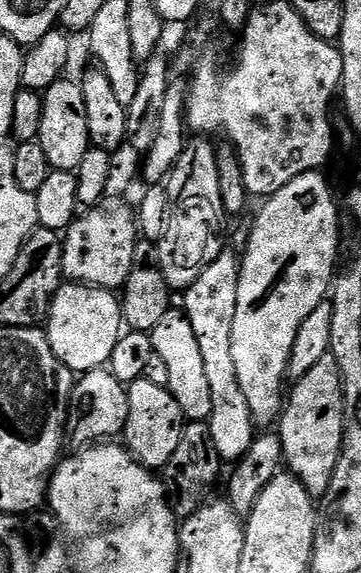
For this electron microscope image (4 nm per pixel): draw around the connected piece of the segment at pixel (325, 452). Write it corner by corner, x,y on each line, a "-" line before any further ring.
329,352
321,356
321,360
317,360
317,364
313,364
313,368
309,368
309,372
305,372
305,376
292,386
295,387
292,390
290,387
289,397
277,422
277,433
283,445
283,460
289,473
309,491
312,498
322,500
329,488
329,480
333,480
333,468
337,468
343,435
343,393
337,360
333,360

